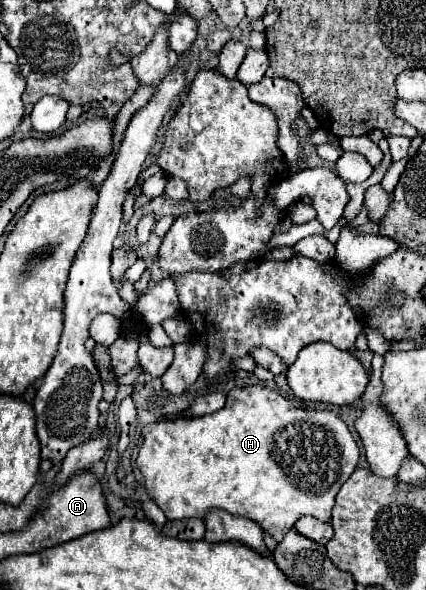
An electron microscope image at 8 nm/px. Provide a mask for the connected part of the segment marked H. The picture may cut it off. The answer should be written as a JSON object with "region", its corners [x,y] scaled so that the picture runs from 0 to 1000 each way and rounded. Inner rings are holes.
{"region":[[[613,649],[542,659],[533,666],[528,690],[505,697],[505,700],[491,700],[491,703],[477,703],[477,707],[420,703],[411,710],[383,710],[383,714],[350,717],[350,720],[336,724],[336,741],[340,741],[340,747],[336,747],[336,758],[331,758],[326,771],[322,771],[322,792],[326,792],[326,798],[340,808],[340,829],[345,829],[350,842],[387,866],[387,876],[397,883],[434,880],[434,876],[467,876],[467,880],[477,880],[491,863],[519,859],[519,863],[533,863],[538,869],[552,869],[552,873],[566,873],[566,876],[580,876],[580,880],[608,886],[613,897],[622,897],[650,920],[669,910],[669,903],[697,886],[697,880],[707,873],[730,873],[739,880],[754,880],[754,883],[772,886],[777,883],[777,866],[786,859],[786,842],[791,842],[796,829],[824,808],[824,802],[833,798],[833,792],[843,785],[843,758],[838,758],[824,731],[815,727],[815,720],[777,693],[744,697],[744,693],[692,690],[664,669],[655,669],[650,663],[641,663],[641,659],[631,659],[631,656],[613,653]]]}

